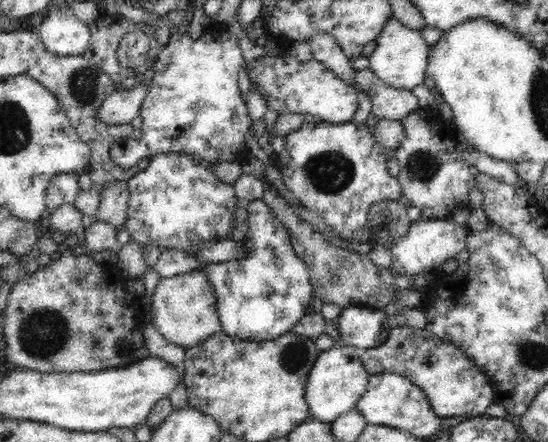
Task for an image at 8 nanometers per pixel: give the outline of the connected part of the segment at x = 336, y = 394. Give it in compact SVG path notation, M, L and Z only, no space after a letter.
M336 344L333 348L320 352L305 386L306 403L312 418L331 423L342 414L356 409L360 398L366 394L369 381L368 371L359 356L358 349L343 344Z

